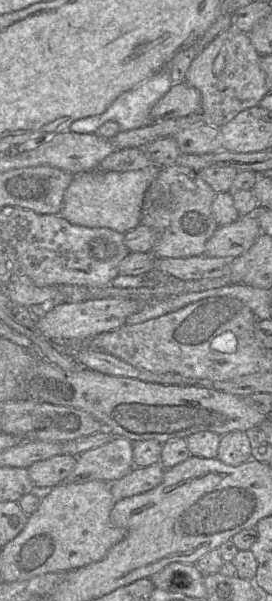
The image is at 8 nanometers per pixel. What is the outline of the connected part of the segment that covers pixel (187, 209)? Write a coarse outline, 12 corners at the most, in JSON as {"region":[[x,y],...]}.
{"region":[[176,163],[157,175],[169,204],[140,224],[156,258],[204,255],[215,191]]}

